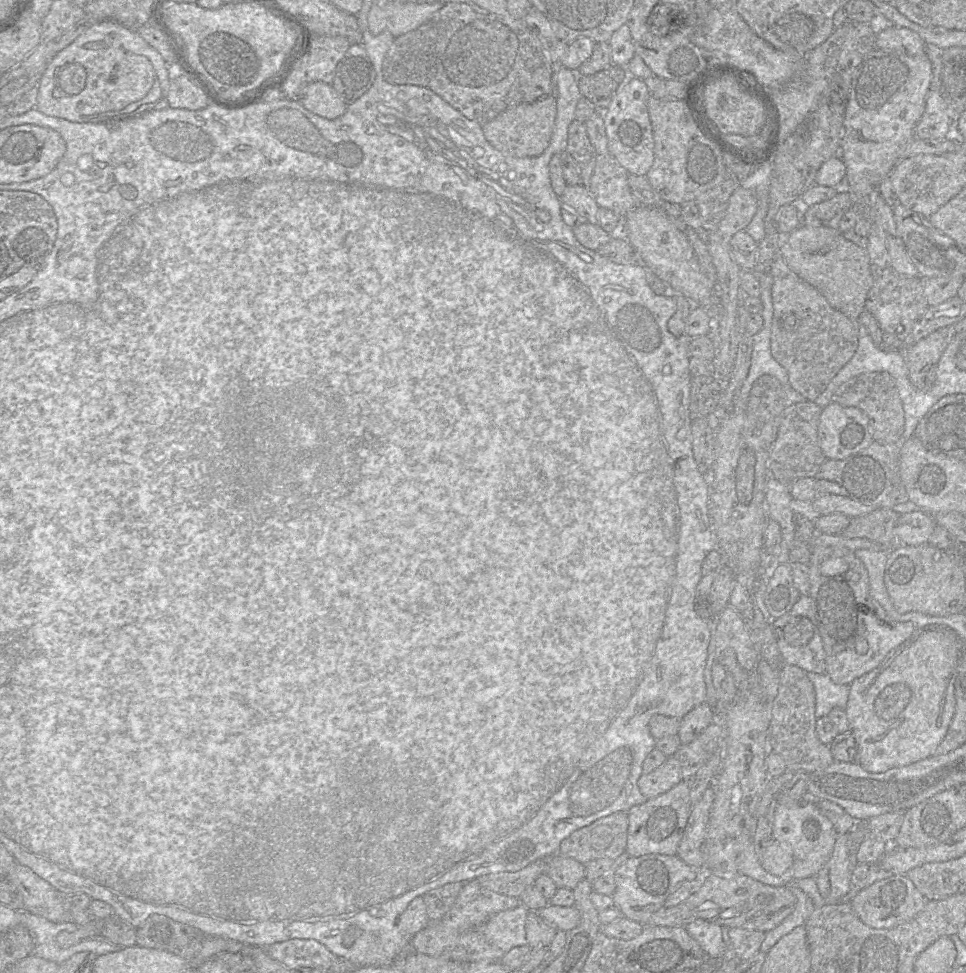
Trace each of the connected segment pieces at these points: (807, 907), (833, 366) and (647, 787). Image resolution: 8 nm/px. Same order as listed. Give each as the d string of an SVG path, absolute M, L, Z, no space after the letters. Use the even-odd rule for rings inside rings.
M791 885L791 890L796 897L796 905L793 912L786 917L777 927L766 933L761 944L760 951L767 953L783 936L794 928L805 925L806 921L815 910L811 898L797 885Z
M779 252L772 260L768 271L773 279L771 292L773 302L771 354L786 369L791 387L804 396L807 401L815 401L855 354L858 347L858 322L831 307L816 288L802 280L788 266Z
M670 756L652 772L642 774L638 779L638 787L645 797L651 799L669 791L682 780L680 762Z

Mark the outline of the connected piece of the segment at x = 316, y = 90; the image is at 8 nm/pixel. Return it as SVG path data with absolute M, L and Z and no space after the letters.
M324 82L307 84L296 100L311 113L328 120L342 116L348 107L334 87Z

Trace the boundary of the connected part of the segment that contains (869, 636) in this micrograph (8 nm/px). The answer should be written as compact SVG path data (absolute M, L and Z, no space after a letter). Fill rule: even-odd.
M810 546L809 596L815 603L816 620L826 654L826 674L839 685L850 685L855 679L877 668L887 654L903 644L917 630L911 622L896 622L887 617L878 617L874 605L880 603L870 594L869 576L864 564L854 552L837 547Z

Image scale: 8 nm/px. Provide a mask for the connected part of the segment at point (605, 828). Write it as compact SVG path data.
M619 811L574 831L562 840L558 853L582 864L600 858L615 860L626 852L628 812Z

